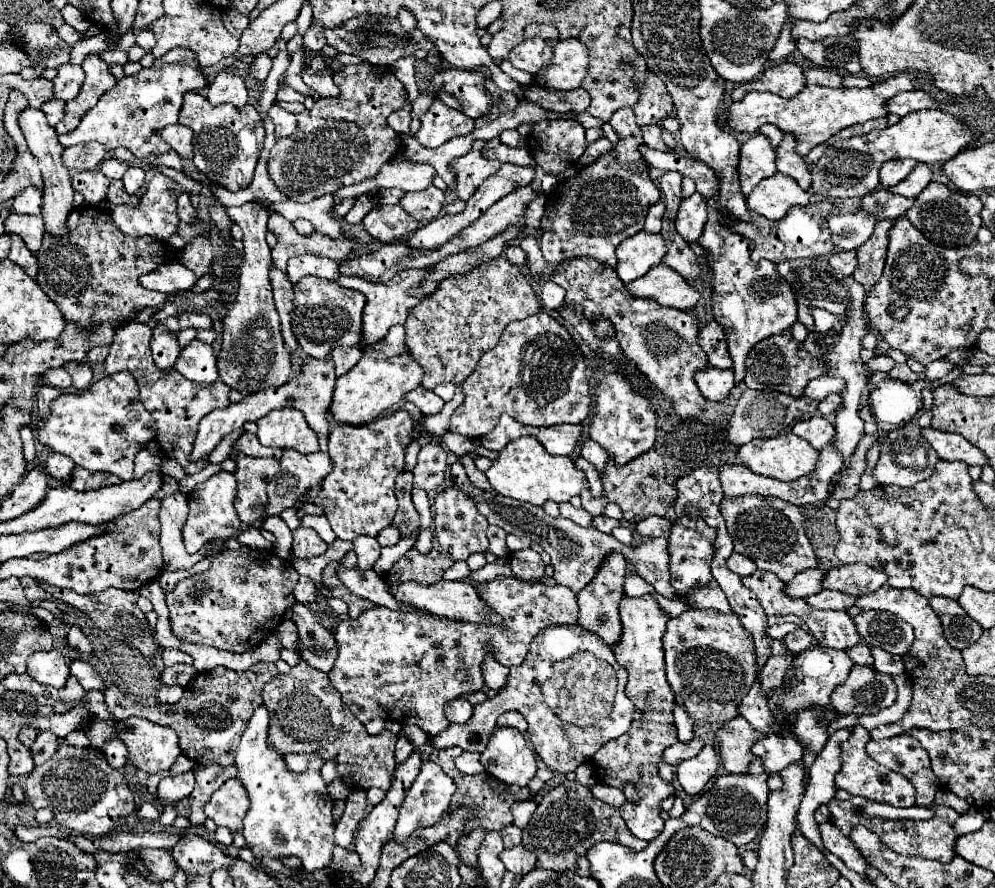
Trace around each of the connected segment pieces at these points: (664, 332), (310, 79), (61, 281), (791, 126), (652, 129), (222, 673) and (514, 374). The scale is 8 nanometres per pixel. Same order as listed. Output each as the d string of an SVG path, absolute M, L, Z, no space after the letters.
M574 258L562 262L552 272L552 282L566 290L566 302L582 306L584 316L594 326L598 316L604 316L614 326L614 336L622 346L622 352L640 368L642 374L662 392L676 416L680 418L698 418L704 412L704 396L700 394L694 372L706 370L708 358L700 350L700 326L698 318L692 312L664 308L648 298L634 298L624 290L624 284L616 276L614 268L602 266L592 258Z
M308 66L302 70L302 80L304 84L308 84L308 88L312 88L316 94L320 96L336 96L338 94L338 88L336 84L332 82L332 72L326 72L326 74L320 74L316 76Z
M82 206L68 214L68 234L64 238L52 238L48 232L44 234L36 256L40 266L36 282L82 332L82 336L90 340L90 330L100 322L110 322L112 328L118 330L132 320L132 314L136 314L140 306L158 306L166 300L160 292L144 290L140 286L140 276L150 274L164 262L178 260L200 278L210 272L214 246L210 234L200 234L200 238L194 238L182 250L174 250L152 236L124 236L116 230L116 224L112 224L110 210L100 206Z
M902 72L898 76L892 76L880 84L874 84L874 86L862 88L862 90L860 88L808 86L794 98L780 98L772 92L748 92L744 96L744 100L732 102L728 122L732 128L736 128L740 132L750 132L750 134L756 132L766 122L776 124L776 126L780 126L780 130L796 134L796 140L798 140L796 152L800 156L808 156L808 152L814 146L824 144L830 136L840 132L842 128L888 116L886 102L892 96L896 96L900 92L908 92L908 90L918 90L918 88L920 88L920 78L914 74Z
M648 126L648 128L642 128L642 134L644 134L644 144L652 146L652 148L658 148L658 150L672 150L668 148L662 140L660 140L660 126Z
M256 662L244 672L228 670L224 666L216 666L204 674L196 674L196 678L188 684L182 700L176 704L162 704L156 706L142 706L132 698L124 696L116 686L108 686L106 690L106 706L116 720L126 720L128 716L140 716L152 720L162 726L170 726L176 730L180 738L180 748L184 756L188 756L196 764L234 764L236 748L240 736L252 718L254 708L262 702L262 686L276 678L278 670L270 662Z
M546 312L512 322L500 336L498 346L480 358L476 370L460 384L460 388L464 390L464 404L458 406L458 410L452 414L450 432L468 438L482 438L484 434L492 432L502 414L510 414L514 420L526 426L554 426L562 422L582 424L590 418L592 410L590 384L586 378L582 352L572 340L570 332Z

